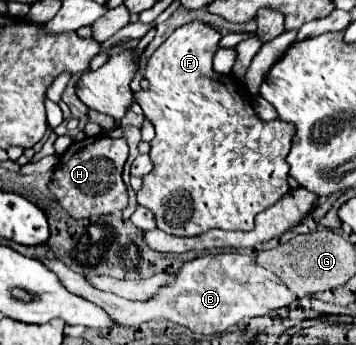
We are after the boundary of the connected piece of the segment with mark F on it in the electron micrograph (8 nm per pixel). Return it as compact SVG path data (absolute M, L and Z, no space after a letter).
M203 20L179 26L147 62L145 78L151 84L149 90L135 94L145 118L155 126L155 138L149 150L153 170L143 178L137 202L155 214L159 230L173 236L199 236L211 228L251 230L255 216L289 192L289 164L285 156L295 138L295 126L279 118L263 122L253 110L245 86L235 76L213 70L213 56L219 50L221 38Z

